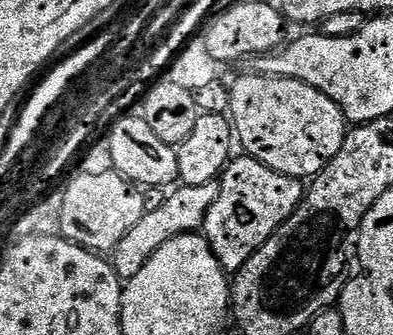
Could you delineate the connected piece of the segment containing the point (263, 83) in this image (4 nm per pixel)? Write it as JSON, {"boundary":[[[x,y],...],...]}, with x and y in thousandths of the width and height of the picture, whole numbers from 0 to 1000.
{"boundary":[[[634,224],[593,245],[585,272],[585,331],[603,418],[634,466],[667,481],[705,516],[761,534],[796,534],[830,490],[870,448],[885,394],[885,352],[850,299],[768,242],[735,242],[730,230]]]}

